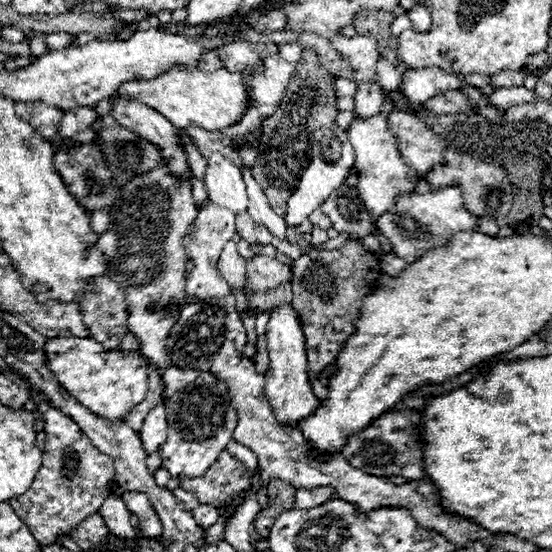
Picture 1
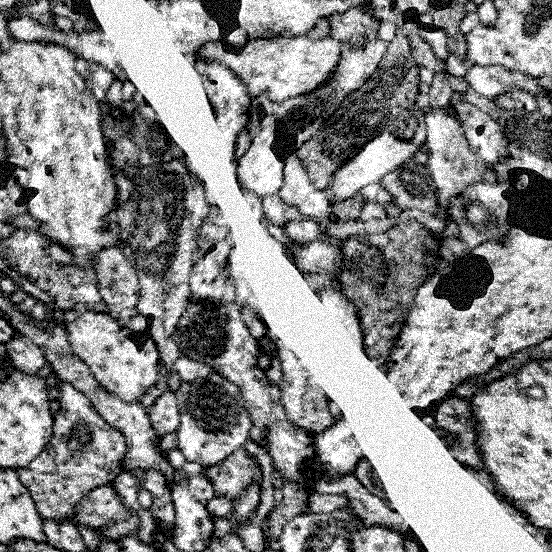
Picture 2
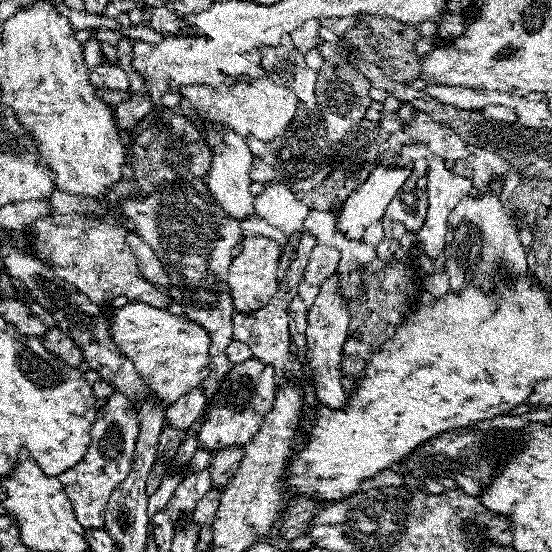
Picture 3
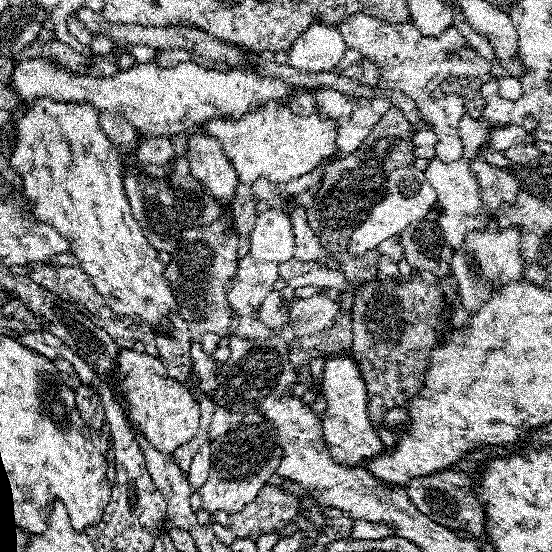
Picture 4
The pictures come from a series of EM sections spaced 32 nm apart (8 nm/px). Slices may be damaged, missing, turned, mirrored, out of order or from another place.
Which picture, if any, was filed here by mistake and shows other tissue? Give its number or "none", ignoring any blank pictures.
none

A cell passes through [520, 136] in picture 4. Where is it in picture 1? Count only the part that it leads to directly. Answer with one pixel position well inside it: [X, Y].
[419, 85]

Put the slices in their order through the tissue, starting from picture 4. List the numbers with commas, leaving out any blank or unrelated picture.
4, 1, 2, 3

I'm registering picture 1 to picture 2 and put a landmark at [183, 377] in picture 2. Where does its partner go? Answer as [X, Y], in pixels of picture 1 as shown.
[175, 387]

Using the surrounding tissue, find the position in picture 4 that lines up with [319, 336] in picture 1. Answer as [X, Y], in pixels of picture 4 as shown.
[383, 381]

